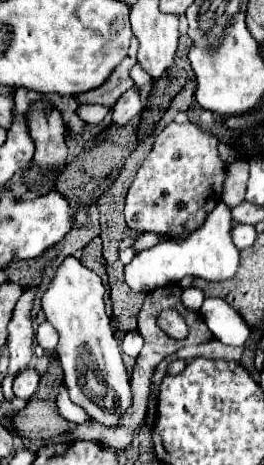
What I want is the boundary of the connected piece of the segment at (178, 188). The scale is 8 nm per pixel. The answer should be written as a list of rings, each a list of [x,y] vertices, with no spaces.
[[[186,122],[186,124],[168,124],[156,138],[152,152],[146,156],[142,166],[138,168],[138,174],[128,190],[126,196],[126,206],[124,206],[124,216],[126,224],[132,230],[138,232],[158,232],[168,238],[184,238],[190,234],[190,230],[196,230],[204,218],[210,214],[210,208],[216,206],[222,194],[222,182],[226,176],[226,166],[218,158],[218,140],[210,134],[200,130],[196,124]]]

